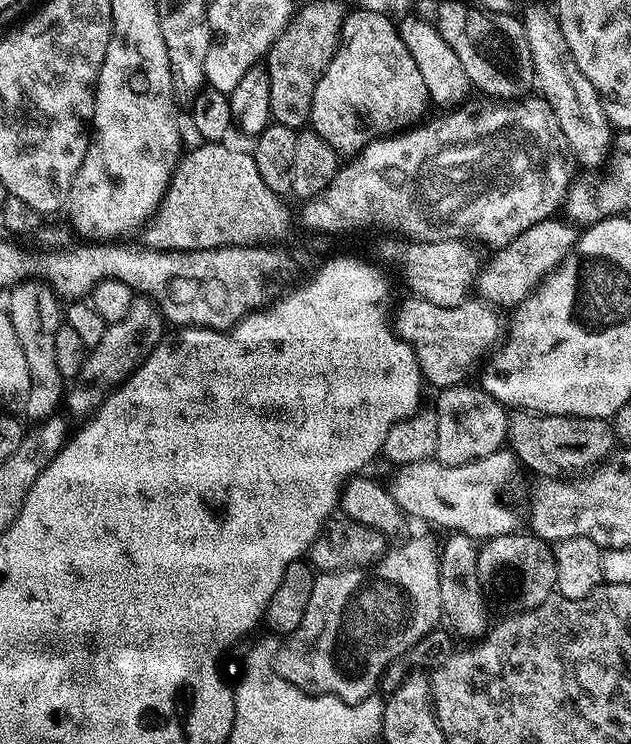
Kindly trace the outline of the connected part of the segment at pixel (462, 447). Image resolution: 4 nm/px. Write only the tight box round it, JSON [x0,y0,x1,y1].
[435,382,509,466]

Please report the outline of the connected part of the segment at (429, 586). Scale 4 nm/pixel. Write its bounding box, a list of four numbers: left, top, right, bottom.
[272,540,442,704]

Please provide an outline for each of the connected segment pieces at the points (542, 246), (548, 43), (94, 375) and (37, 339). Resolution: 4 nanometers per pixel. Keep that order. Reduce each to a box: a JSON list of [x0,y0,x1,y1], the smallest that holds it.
[[478,218,577,309],[522,8,614,168],[66,294,166,417],[6,278,66,422]]

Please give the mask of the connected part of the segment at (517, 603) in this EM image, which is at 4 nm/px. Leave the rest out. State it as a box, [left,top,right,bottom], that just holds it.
[476,532,557,615]

